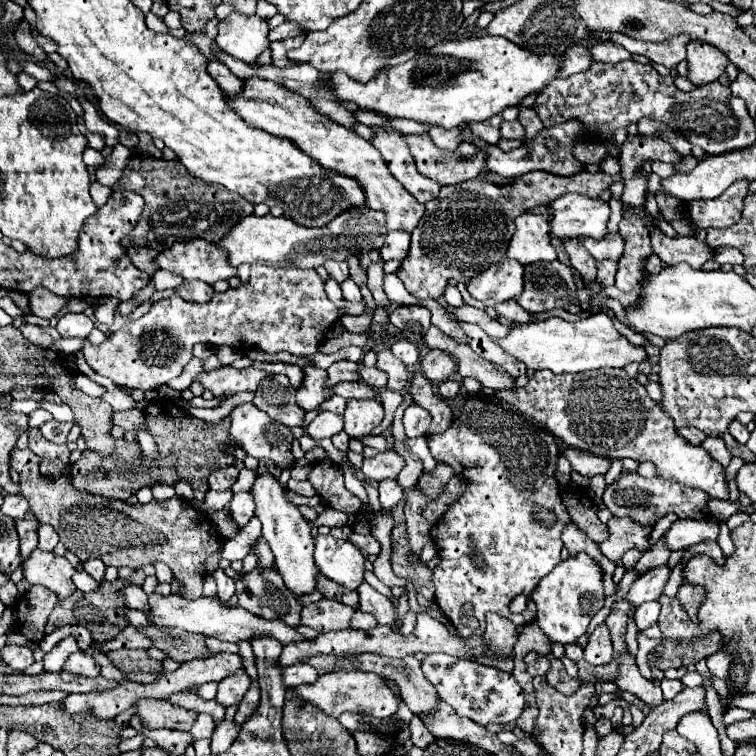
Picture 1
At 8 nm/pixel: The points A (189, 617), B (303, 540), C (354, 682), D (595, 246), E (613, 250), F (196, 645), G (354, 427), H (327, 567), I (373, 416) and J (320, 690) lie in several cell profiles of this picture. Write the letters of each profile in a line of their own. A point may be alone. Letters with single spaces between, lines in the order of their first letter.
A
B
C J
D E
F
G I
H

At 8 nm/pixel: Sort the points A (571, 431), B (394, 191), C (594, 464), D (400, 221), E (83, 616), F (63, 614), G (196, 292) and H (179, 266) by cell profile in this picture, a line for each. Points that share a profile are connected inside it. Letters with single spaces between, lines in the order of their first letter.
A
B D
C
E F
G
H

